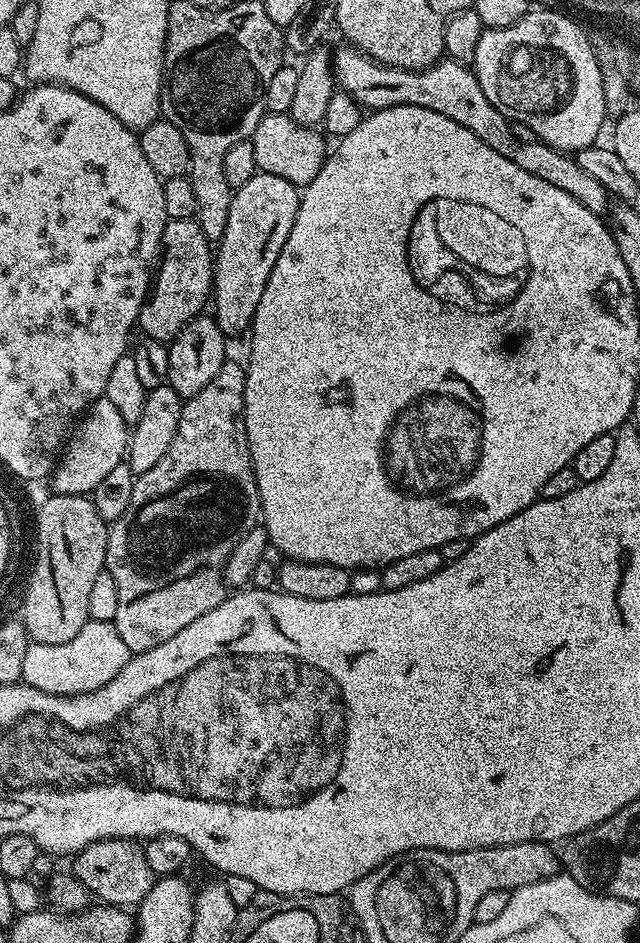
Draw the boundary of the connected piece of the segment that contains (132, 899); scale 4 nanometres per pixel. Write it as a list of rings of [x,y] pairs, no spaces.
[[[99,840],[75,853],[74,876],[101,905],[125,910],[135,909],[150,894],[157,877],[146,862],[143,847],[135,840]]]

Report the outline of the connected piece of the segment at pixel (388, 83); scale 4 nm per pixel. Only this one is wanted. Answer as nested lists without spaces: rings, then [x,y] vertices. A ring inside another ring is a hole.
[[[351,46],[335,49],[332,57],[332,74],[336,78],[339,91],[347,92],[368,110],[397,108],[399,104],[413,104],[426,110],[434,110],[438,114],[446,114],[450,122],[458,122],[458,126],[466,126],[474,138],[482,138],[490,150],[498,150],[502,158],[510,158],[514,166],[526,170],[526,174],[534,174],[550,186],[558,186],[558,190],[566,190],[570,198],[574,198],[582,206],[586,206],[596,216],[603,217],[610,207],[608,191],[578,166],[576,160],[567,152],[557,152],[541,140],[534,142],[518,142],[514,134],[510,134],[510,121],[482,94],[475,71],[469,65],[459,64],[444,58],[439,64],[429,68],[421,68],[412,72],[408,68],[390,68],[386,64],[378,64],[369,56]]]

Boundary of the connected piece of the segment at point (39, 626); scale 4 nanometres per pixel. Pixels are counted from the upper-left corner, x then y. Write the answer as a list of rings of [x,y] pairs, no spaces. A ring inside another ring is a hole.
[[[74,494],[49,495],[49,500],[40,508],[40,513],[34,521],[34,528],[40,531],[40,560],[31,569],[35,581],[26,586],[28,592],[24,596],[24,616],[22,623],[28,631],[28,638],[34,644],[61,644],[70,642],[78,630],[88,621],[88,607],[90,606],[90,589],[94,578],[105,571],[106,546],[108,545],[109,525],[94,510],[88,496]]]

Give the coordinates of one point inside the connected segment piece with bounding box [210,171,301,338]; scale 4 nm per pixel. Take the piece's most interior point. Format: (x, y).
(261, 213)

